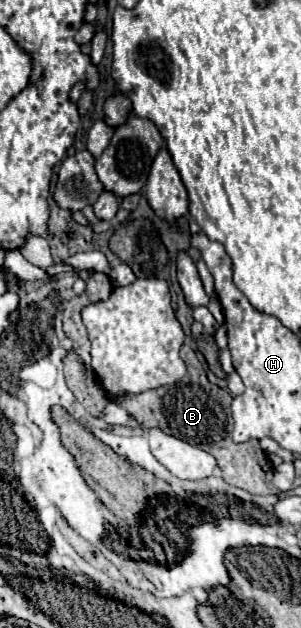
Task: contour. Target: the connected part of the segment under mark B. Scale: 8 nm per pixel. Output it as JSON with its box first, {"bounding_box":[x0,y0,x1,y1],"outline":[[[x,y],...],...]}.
{"bounding_box":[103,351,279,495],"outline":[[[181,351],[181,357],[187,365],[187,375],[167,387],[159,387],[155,391],[143,391],[139,395],[121,395],[119,399],[111,399],[105,391],[103,395],[123,407],[143,429],[157,427],[167,435],[175,435],[217,459],[217,465],[223,473],[223,481],[249,491],[251,495],[279,495],[273,485],[273,467],[269,465],[259,441],[235,443],[229,435],[229,417],[231,417],[231,393],[223,391],[221,387],[209,383],[195,351]]]}

